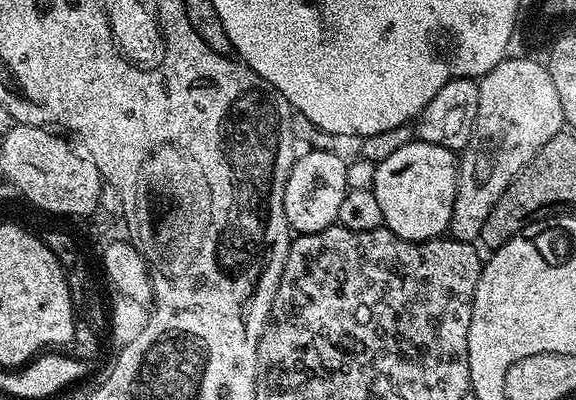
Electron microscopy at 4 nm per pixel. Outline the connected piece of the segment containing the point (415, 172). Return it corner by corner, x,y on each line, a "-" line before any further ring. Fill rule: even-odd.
422,140
403,146
403,150
395,150
391,158
383,158
383,162
375,170
372,192
382,210
384,227
390,228
404,240
432,240
448,233
457,193
458,163
458,157
451,150
443,146
431,146

